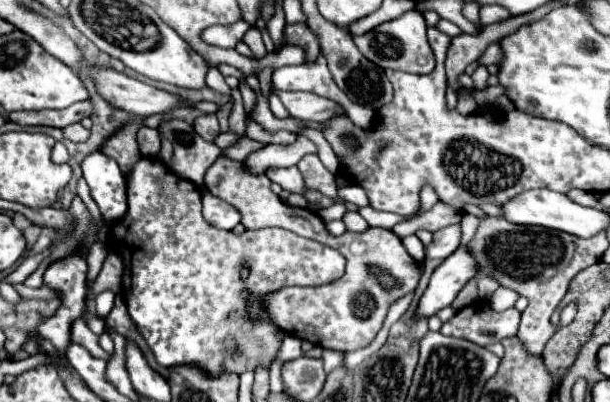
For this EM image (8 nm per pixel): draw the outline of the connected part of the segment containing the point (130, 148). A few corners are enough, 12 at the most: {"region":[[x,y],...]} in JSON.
{"region":[[142,122],[128,124],[102,146],[124,176],[140,160],[136,142]]}

